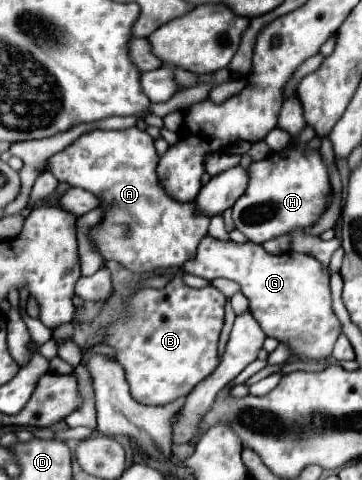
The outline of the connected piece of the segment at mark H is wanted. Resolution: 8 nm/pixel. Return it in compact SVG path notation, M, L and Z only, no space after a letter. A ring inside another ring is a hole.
M296 139L290 147L248 167L248 187L232 207L236 229L242 231L252 243L264 243L278 235L286 235L294 227L310 227L324 213L330 179L320 153L306 151L302 143L296 143Z

